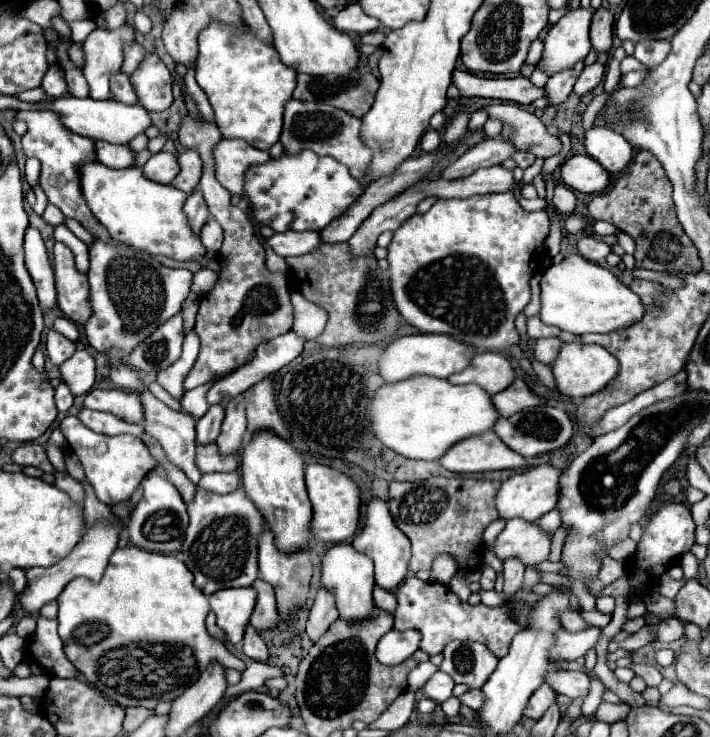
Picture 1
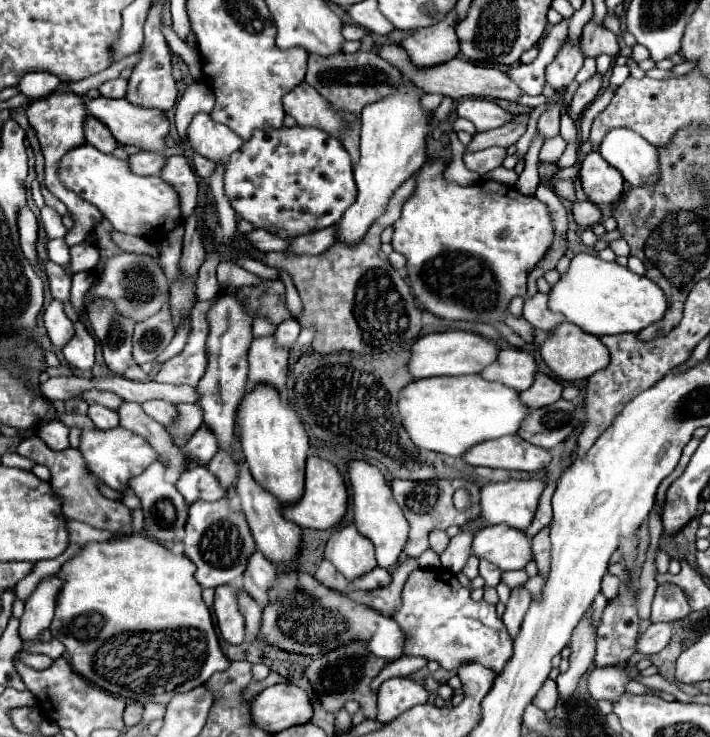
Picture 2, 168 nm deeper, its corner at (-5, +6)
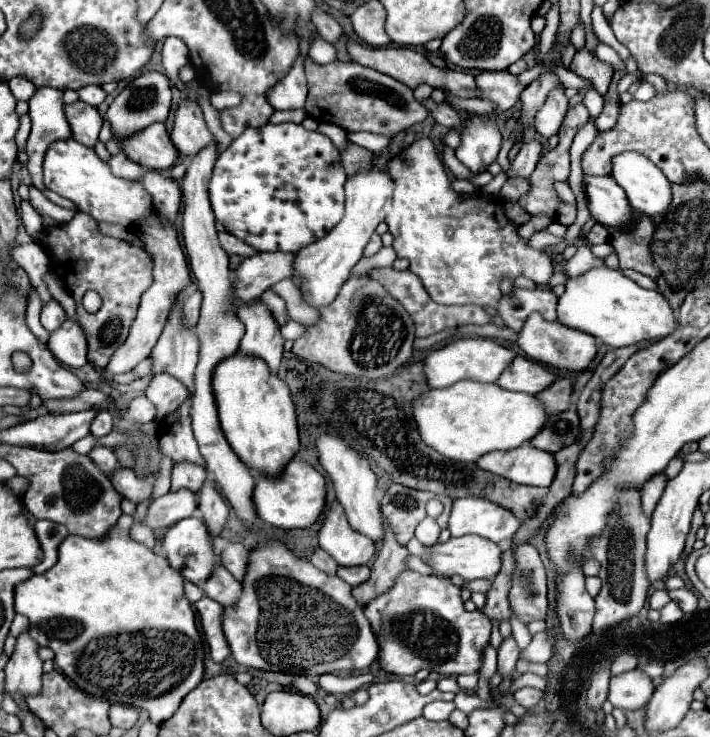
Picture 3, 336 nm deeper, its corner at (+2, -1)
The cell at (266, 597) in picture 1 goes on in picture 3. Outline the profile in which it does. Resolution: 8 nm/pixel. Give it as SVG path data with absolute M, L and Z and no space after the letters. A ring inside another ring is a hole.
M227 543L227 547L221 551L223 567L227 567L237 581L243 581L245 577L247 559L249 559L249 551L241 543Z

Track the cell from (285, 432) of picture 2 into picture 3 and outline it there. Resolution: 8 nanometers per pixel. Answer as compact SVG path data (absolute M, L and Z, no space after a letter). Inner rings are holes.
M237 351L227 357L227 361L217 363L211 387L219 409L221 429L233 451L255 473L279 475L299 449L295 407L287 383L275 373L269 373L269 367L259 357L245 357Z

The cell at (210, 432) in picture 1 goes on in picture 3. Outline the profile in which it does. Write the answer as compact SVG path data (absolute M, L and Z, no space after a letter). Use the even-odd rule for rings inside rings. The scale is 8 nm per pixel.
M177 463L171 473L171 489L193 489L193 493L199 493L207 473L203 467L197 467L193 463Z

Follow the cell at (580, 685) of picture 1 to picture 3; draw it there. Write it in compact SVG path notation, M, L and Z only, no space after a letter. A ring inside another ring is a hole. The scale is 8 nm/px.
M633 669L629 673L611 677L611 691L607 699L615 707L621 707L625 711L635 711L649 703L653 691L655 691L655 685L651 677L641 669Z

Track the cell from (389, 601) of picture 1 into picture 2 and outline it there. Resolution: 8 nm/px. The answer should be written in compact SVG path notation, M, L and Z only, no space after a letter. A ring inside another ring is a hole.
M376 566L372 572L368 572L366 576L358 578L358 580L352 582L350 586L356 588L356 590L376 590L376 588L380 588L380 586L388 586L390 580L392 580L390 572Z

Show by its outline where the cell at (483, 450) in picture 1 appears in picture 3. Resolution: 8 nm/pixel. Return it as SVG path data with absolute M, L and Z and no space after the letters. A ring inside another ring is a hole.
M529 443L511 451L487 453L477 461L477 465L513 483L535 487L549 487L557 473L555 455L541 451Z

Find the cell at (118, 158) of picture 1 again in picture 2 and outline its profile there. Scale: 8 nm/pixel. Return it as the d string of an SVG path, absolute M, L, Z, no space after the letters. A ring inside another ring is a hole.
M88 116L86 118L86 142L92 144L94 148L98 148L104 154L112 154L118 148L116 138L112 138L112 134L106 130L106 126L102 122L98 122L96 118Z

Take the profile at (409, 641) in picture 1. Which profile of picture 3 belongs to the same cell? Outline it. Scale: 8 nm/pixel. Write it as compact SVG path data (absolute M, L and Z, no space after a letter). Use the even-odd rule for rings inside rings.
M269 539L249 551L241 597L233 609L223 607L223 633L237 663L289 675L319 677L333 671L363 671L369 669L379 655L377 639L363 615L363 607L351 595L351 585L345 585L337 575L329 577L327 573L321 573L309 559L297 557L279 539Z

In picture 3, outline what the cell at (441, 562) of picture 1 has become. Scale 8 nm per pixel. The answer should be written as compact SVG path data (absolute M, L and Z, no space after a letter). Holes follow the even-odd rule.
M427 517L427 519L417 527L415 537L417 537L423 545L435 545L437 539L439 539L439 531L441 531L441 529L435 525L435 519Z

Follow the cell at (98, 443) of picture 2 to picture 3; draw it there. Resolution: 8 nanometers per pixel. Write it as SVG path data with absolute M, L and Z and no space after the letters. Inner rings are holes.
M95 447L95 449L89 453L89 457L93 457L93 461L101 467L101 471L103 471L105 475L111 475L111 471L113 471L115 467L119 467L119 461L117 461L113 449L109 449L109 447Z

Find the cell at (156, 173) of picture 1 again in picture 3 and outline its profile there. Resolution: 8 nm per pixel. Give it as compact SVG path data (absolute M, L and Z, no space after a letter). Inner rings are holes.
M125 153L111 155L111 159L107 161L107 165L109 165L111 171L113 171L117 177L121 177L121 179L131 179L131 181L133 181L133 179L141 179L141 175L143 175L141 165L129 161L129 159L125 157Z

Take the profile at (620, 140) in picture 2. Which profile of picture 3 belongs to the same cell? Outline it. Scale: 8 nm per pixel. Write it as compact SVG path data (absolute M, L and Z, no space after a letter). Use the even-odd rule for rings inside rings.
M621 153L613 159L613 179L625 189L637 213L655 217L671 205L669 179L641 153Z

